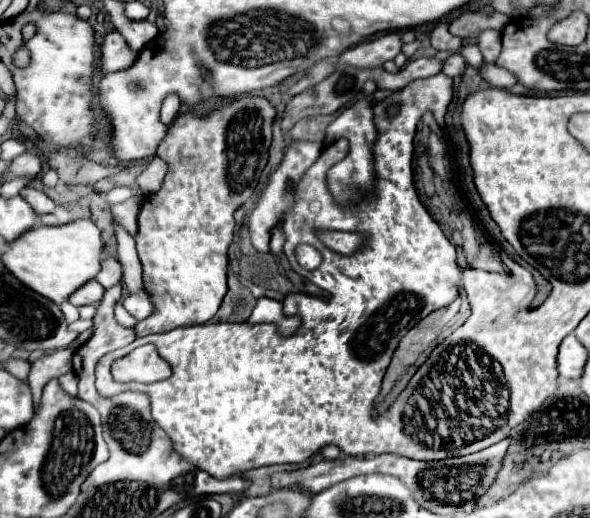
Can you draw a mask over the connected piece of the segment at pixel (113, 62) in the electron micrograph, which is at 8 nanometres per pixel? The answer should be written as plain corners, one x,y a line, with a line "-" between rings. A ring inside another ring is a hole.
118,31
106,35
102,45
102,67
106,73
128,69
136,61
136,57
138,53
132,53
126,39

